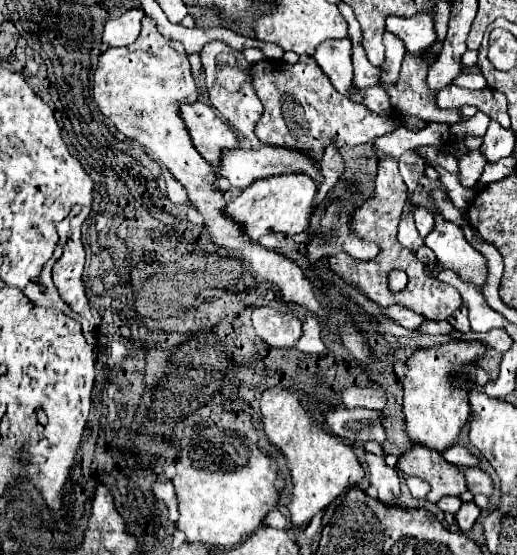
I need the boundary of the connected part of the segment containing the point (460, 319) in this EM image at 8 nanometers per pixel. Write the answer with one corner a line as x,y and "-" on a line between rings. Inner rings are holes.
464,305
456,311
456,316
449,316
448,322
453,328
461,333
467,333
470,331
470,324
468,320
468,311

